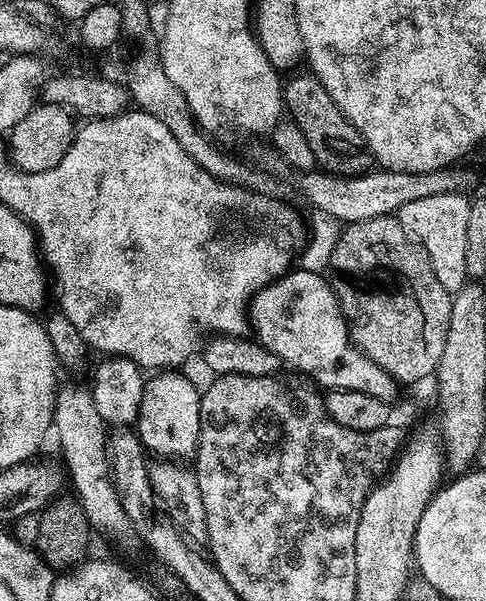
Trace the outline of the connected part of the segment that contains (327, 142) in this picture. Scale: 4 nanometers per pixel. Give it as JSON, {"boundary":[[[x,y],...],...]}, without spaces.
{"boundary":[[[291,74],[285,80],[284,107],[289,118],[297,123],[300,130],[305,131],[308,145],[312,145],[315,160],[331,175],[361,175],[368,167],[366,165],[368,155],[364,137],[346,120],[344,113],[340,113],[336,101],[332,101],[328,89],[324,89],[324,85],[314,74],[298,74]]]}

